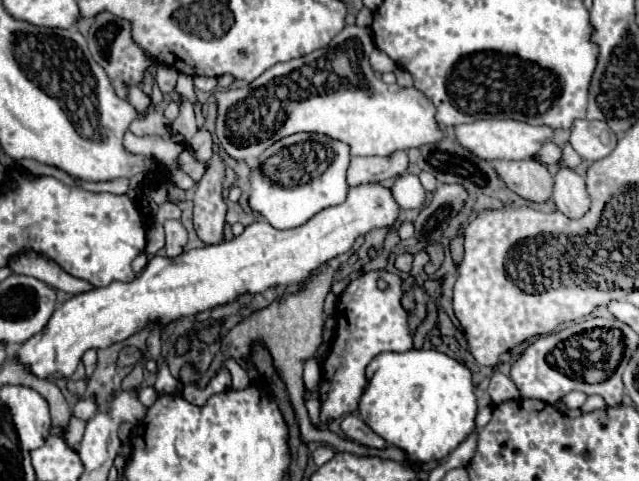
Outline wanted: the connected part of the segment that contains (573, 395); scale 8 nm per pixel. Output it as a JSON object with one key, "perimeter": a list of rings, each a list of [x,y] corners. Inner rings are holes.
{"perimeter":[[[569,392],[567,396],[563,396],[561,398],[561,402],[569,408],[569,410],[573,410],[573,408],[581,408],[583,406],[583,402],[585,402],[585,394],[583,392]]]}

